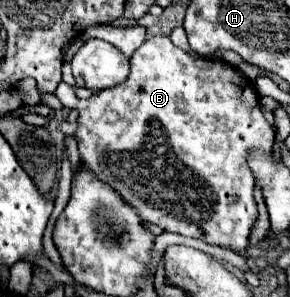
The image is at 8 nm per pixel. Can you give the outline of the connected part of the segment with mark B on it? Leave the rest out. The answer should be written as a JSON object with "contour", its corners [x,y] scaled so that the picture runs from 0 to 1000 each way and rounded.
{"contour":[[[531,118],[531,125],[510,125],[448,192],[448,212],[455,212],[455,232],[448,232],[448,253],[434,266],[428,286],[407,286],[407,293],[386,293],[386,300],[366,300],[366,306],[345,306],[345,313],[317,313],[303,333],[269,333],[255,313],[248,313],[248,293],[228,286],[228,279],[207,279],[200,300],[193,300],[193,327],[214,340],[221,360],[248,367],[248,374],[269,374],[269,407],[262,407],[262,475],[269,475],[269,508],[276,508],[276,535],[283,535],[283,556],[310,576],[331,582],[331,596],[359,616],[372,616],[379,630],[393,630],[421,670],[469,704],[469,717],[510,744],[510,751],[531,751],[545,758],[559,778],[586,778],[586,785],[614,785],[614,791],[634,791],[634,798],[669,798],[669,805],[697,805],[710,818],[731,818],[731,825],[752,825],[752,832],[772,832],[772,838],[793,838],[793,845],[841,845],[855,832],[855,798],[862,798],[862,778],[890,737],[890,697],[883,697],[883,677],[876,677],[876,589],[855,562],[855,529],[869,508],[910,508],[910,515],[931,515],[938,508],[938,488],[945,488],[945,434],[931,428],[931,414],[917,407],[910,380],[903,380],[903,354],[897,354],[897,327],[890,327],[890,306],[883,293],[828,259],[828,239],[814,226],[800,226],[793,212],[766,205],[766,199],[724,199],[724,192],[697,192],[697,185],[655,185],[641,178],[634,165],[607,158],[586,125],[572,118]]]}

